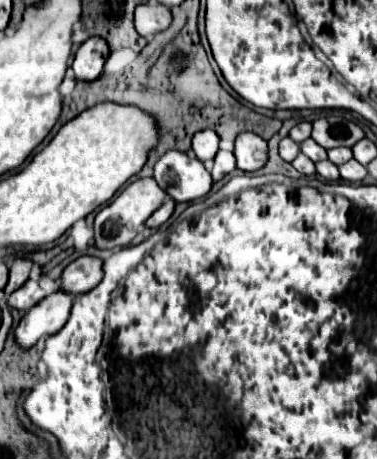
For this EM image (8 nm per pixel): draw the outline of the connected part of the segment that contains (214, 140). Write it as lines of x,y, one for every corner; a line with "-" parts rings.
202,130
202,132
196,132
194,134
194,140
192,140
192,150
196,152
198,160
206,162
206,160
212,160
218,152
218,134
214,130

